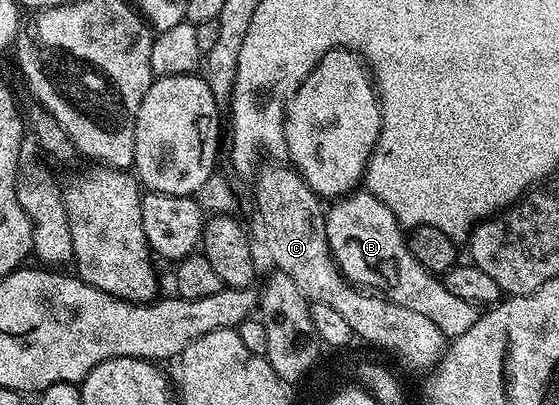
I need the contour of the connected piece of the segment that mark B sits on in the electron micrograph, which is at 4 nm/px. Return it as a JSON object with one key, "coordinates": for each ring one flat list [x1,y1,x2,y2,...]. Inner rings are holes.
{"coordinates":[[352,191,332,205,335,206,326,210,327,242,336,267,352,285,370,287,388,301,425,315,432,323,437,323,448,339,465,335,465,331,477,323,480,310,453,295,436,274,425,271,425,267,413,259,407,249,404,226,400,225,393,211,381,203,381,199,366,191]]}

